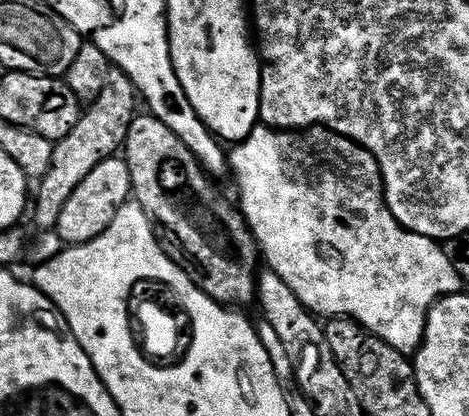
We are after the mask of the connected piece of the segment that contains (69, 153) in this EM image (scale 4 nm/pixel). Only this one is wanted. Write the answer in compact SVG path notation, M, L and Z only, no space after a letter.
M110 68L107 75L107 83L103 91L99 91L99 99L95 99L82 112L79 123L68 133L64 139L53 146L53 158L51 159L51 171L40 178L35 189L35 200L31 205L31 217L41 231L56 230L59 223L59 215L63 215L63 207L71 195L75 195L75 189L99 163L114 156L124 146L127 139L127 131L131 127L134 117L139 113L139 94L137 88L123 75L121 69Z

